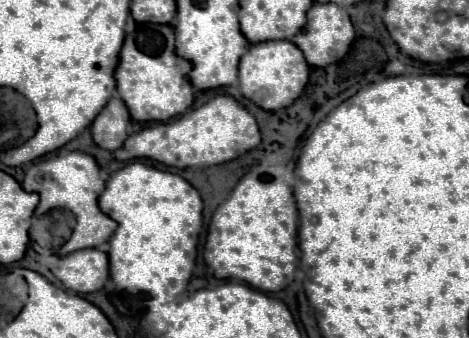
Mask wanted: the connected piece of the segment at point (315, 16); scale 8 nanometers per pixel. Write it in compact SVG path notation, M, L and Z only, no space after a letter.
M314 4L310 10L308 10L308 22L306 26L294 36L294 42L298 44L298 48L304 52L306 60L310 66L316 66L316 68L322 68L322 66L328 66L336 60L340 60L350 44L354 42L354 26L350 22L350 16L344 8L336 6L336 4Z

